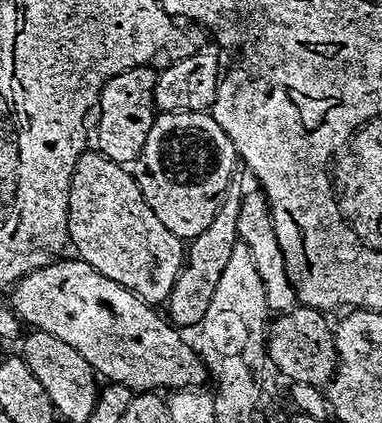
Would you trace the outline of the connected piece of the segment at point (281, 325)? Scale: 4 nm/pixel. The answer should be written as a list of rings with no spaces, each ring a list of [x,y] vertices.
[[[295,305],[290,311],[283,311],[277,316],[278,319],[269,324],[266,350],[269,362],[290,383],[307,383],[313,387],[325,388],[329,383],[334,371],[338,368],[338,349],[334,340],[334,327],[325,319],[323,312],[317,307]]]

